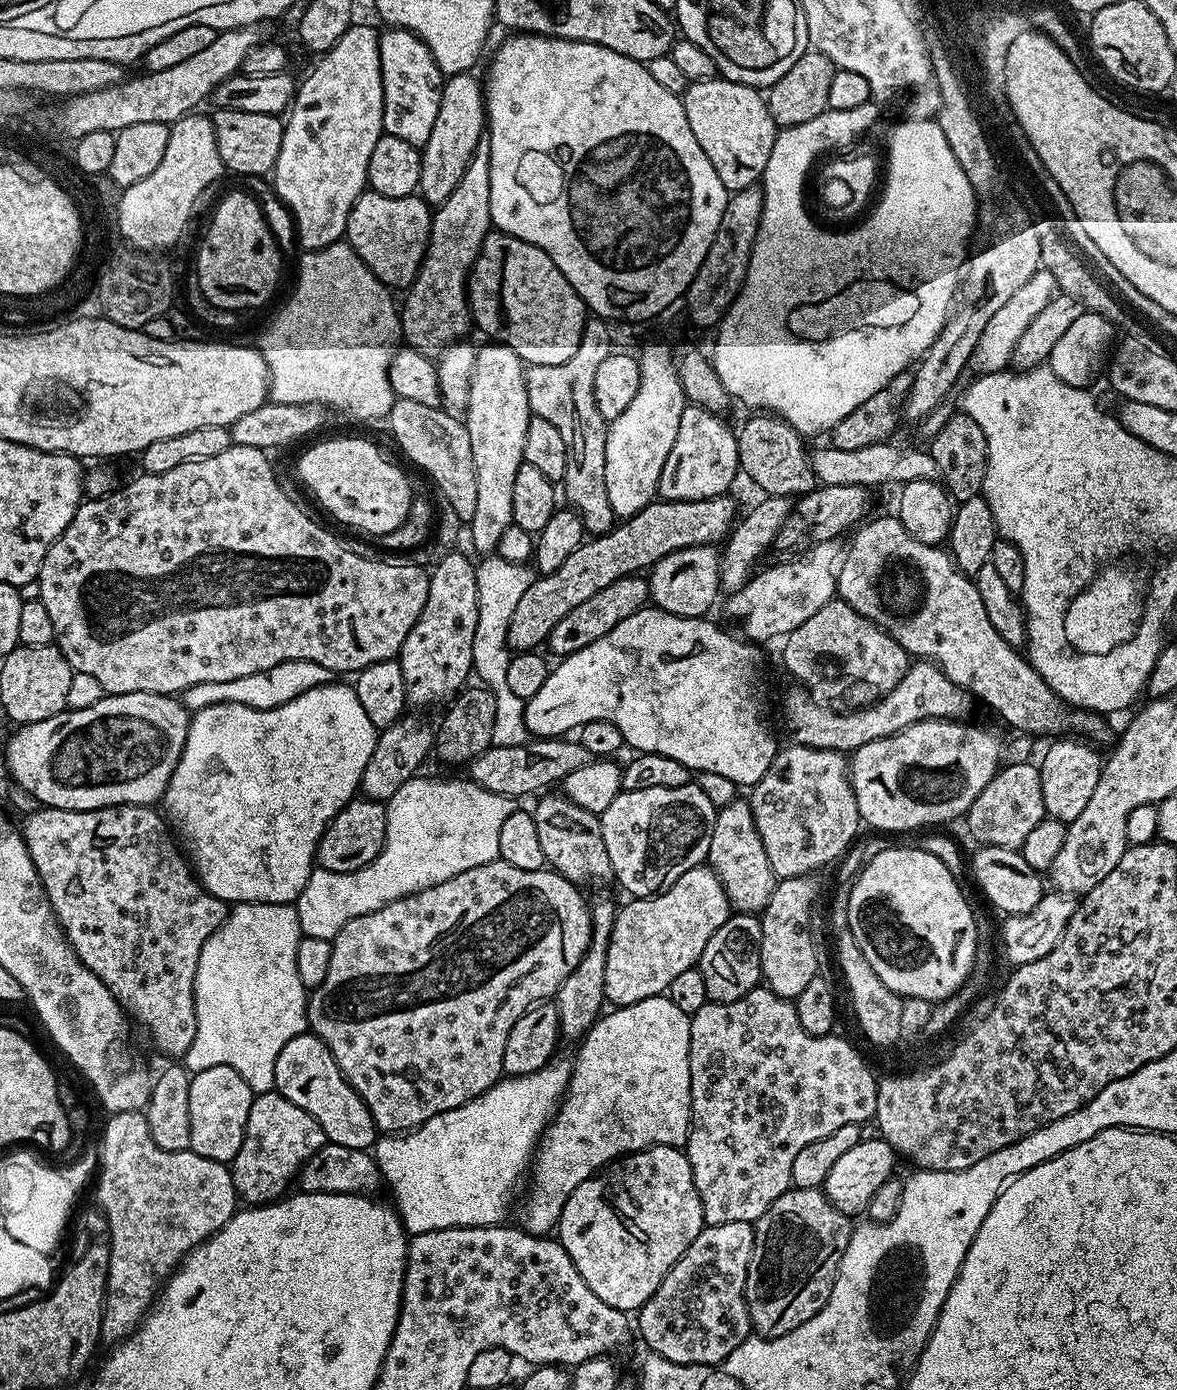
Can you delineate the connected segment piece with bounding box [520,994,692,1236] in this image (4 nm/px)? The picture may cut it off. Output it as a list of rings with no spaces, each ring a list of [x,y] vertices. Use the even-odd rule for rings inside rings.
[[[665,994],[663,996],[651,996],[642,998],[642,1002],[633,1004],[621,1004],[605,1011],[597,1020],[596,1025],[584,1036],[579,1045],[580,1053],[576,1056],[576,1065],[570,1068],[567,1089],[559,1101],[558,1111],[553,1115],[549,1125],[544,1129],[539,1141],[538,1151],[534,1156],[534,1163],[531,1165],[532,1189],[528,1192],[528,1197],[524,1200],[520,1212],[524,1215],[522,1227],[524,1231],[531,1232],[533,1236],[544,1236],[557,1227],[560,1223],[562,1206],[566,1198],[573,1190],[582,1183],[595,1176],[601,1168],[609,1165],[614,1160],[619,1160],[621,1156],[628,1155],[629,1152],[641,1152],[643,1148],[649,1148],[655,1144],[670,1144],[673,1146],[684,1146],[688,1142],[688,1129],[692,1126],[692,1099],[690,1098],[690,1026],[692,1025],[691,1015],[683,1013]]]

